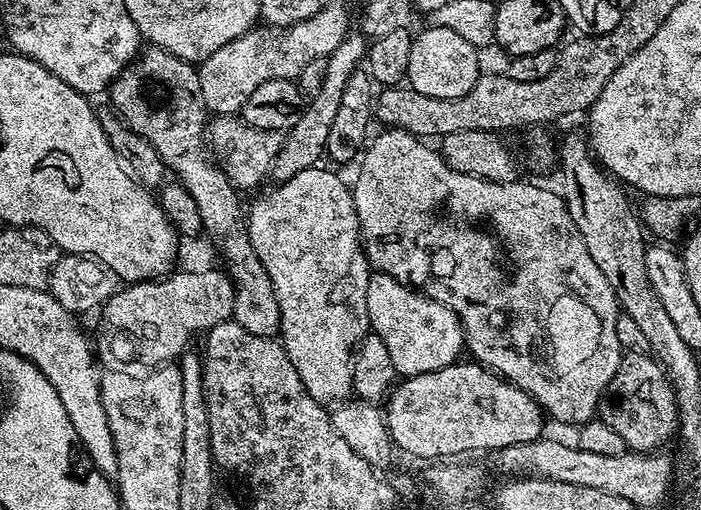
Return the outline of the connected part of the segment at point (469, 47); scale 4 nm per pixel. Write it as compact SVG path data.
M427 27L413 35L407 87L418 90L418 94L430 94L430 98L462 98L482 75L481 53L470 42L466 42L466 38L454 34L454 30Z

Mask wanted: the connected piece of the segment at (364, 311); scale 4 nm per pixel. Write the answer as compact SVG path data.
M313 166L302 170L289 181L282 181L272 186L265 196L260 196L252 204L252 209L246 212L246 231L250 238L250 246L254 246L254 254L258 254L258 262L266 266L266 274L270 274L270 282L274 286L274 298L278 298L278 310L280 311L280 331L278 339L283 344L290 362L294 362L294 370L298 370L298 378L306 386L310 398L314 398L319 404L325 406L335 405L337 402L343 402L353 395L352 391L352 357L354 349L360 343L360 337L369 331L368 323L368 303L366 294L368 293L368 278L370 275L370 265L368 257L364 254L364 246L360 234L360 223L358 214L354 206L351 187L340 176L335 176L331 172L331 167Z

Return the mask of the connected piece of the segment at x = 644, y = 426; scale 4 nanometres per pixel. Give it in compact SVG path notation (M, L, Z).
M648 354L625 355L608 387L602 418L622 434L625 449L633 452L663 449L663 444L677 435L678 417L672 383L660 361Z

